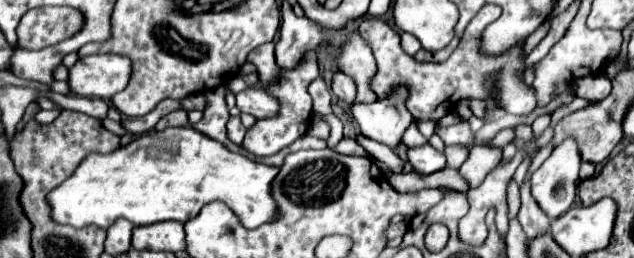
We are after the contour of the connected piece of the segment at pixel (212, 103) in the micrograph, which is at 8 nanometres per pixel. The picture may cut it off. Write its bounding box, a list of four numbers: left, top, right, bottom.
[194,86,246,154]

